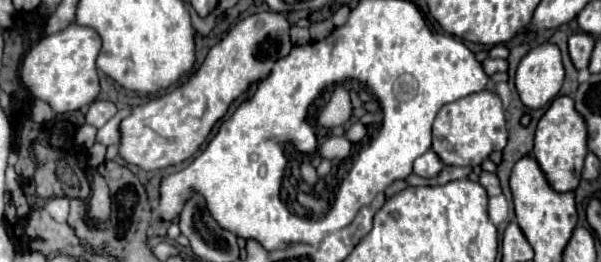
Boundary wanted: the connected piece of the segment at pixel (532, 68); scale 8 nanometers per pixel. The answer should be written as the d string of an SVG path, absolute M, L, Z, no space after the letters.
M545 44L523 56L515 72L515 88L527 108L543 108L559 94L563 78L565 70L559 48Z

